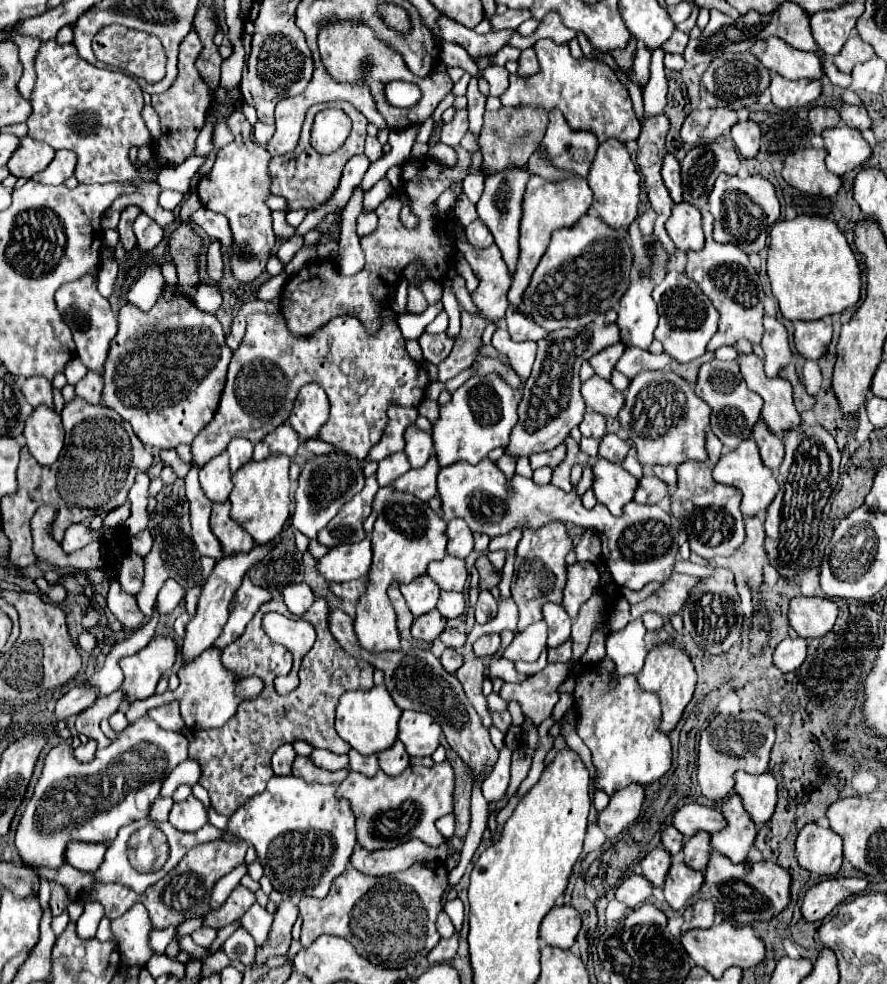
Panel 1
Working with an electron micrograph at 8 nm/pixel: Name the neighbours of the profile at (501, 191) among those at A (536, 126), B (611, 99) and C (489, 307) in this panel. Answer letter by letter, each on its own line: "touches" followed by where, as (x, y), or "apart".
A: touches (509, 167)
B: apart
C: touches (502, 257)

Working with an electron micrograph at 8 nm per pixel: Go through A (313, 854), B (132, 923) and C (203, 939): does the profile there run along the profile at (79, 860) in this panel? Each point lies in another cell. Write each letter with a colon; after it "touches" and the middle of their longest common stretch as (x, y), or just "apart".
A: touches (86, 871)
B: apart
C: apart

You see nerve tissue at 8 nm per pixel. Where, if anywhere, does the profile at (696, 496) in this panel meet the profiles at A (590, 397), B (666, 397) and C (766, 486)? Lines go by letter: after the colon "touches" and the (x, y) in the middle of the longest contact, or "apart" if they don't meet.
A: apart
B: touches (696, 459)
C: touches (727, 485)

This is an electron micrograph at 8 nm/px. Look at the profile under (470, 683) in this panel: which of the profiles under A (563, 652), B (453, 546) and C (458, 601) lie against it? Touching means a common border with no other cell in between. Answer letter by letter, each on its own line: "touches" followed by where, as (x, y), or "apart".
A: apart
B: apart
C: apart

